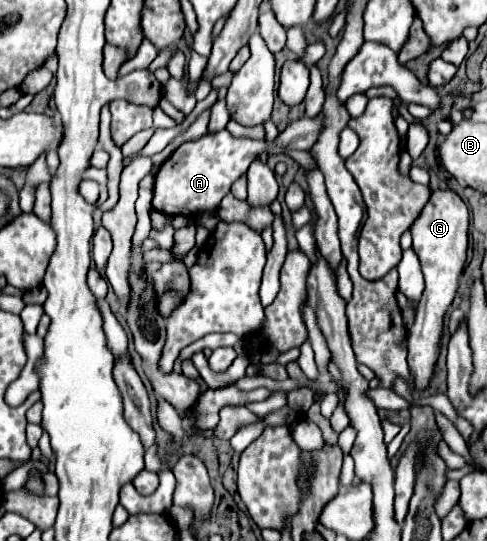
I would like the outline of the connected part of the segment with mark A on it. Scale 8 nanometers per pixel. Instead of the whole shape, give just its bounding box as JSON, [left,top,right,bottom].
[153,114,323,218]

